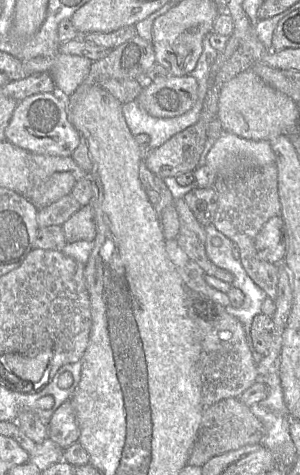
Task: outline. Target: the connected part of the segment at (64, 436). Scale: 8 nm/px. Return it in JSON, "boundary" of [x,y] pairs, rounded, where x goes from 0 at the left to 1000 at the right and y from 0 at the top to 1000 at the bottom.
{"boundary":[[[233,842],[203,851],[160,888],[163,922],[220,947],[260,931],[267,903]]]}

